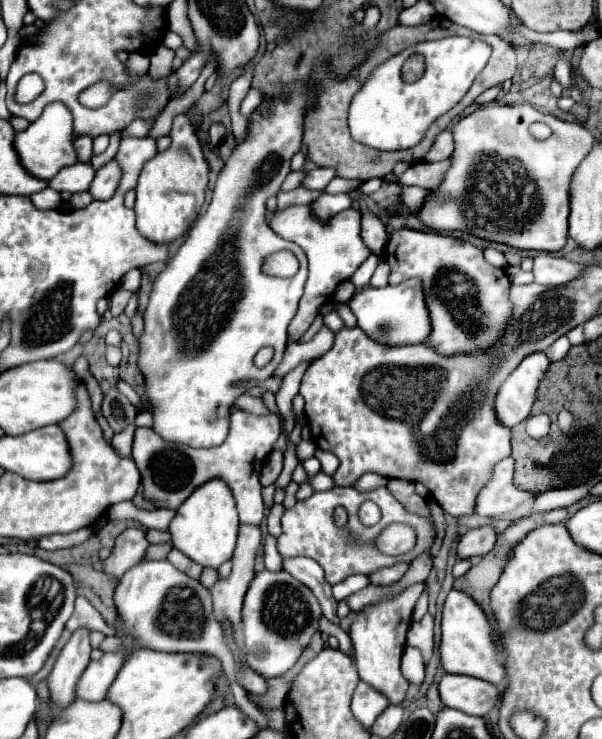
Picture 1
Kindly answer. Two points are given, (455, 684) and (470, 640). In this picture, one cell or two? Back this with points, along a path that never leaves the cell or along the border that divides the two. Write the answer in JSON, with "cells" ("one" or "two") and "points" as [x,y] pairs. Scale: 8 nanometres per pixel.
{"cells":"two","points":[[446,674],[468,675],[469,677],[483,679],[483,681],[488,681],[489,683],[493,683],[493,685],[500,687]]}

